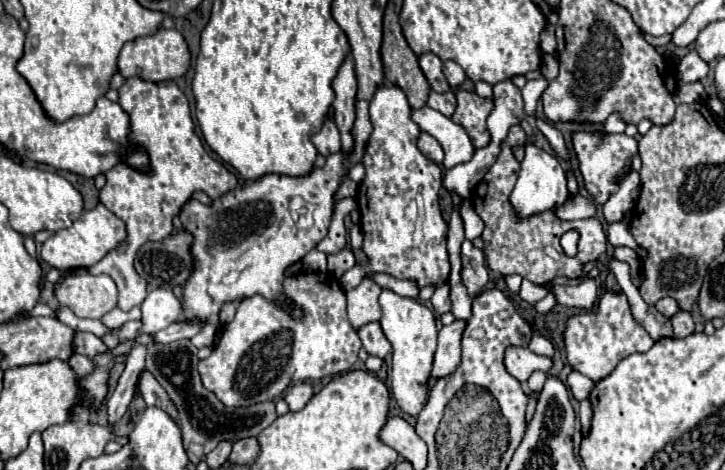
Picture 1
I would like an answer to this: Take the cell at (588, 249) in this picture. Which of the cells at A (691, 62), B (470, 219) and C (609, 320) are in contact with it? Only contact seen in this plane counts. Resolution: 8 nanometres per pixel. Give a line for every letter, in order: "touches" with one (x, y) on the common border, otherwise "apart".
A: apart
B: touches (478, 215)
C: apart

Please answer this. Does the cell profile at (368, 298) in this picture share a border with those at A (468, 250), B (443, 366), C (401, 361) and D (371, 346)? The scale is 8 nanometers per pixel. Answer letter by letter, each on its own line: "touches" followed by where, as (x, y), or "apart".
A: apart
B: apart
C: touches (379, 304)
D: touches (368, 323)

